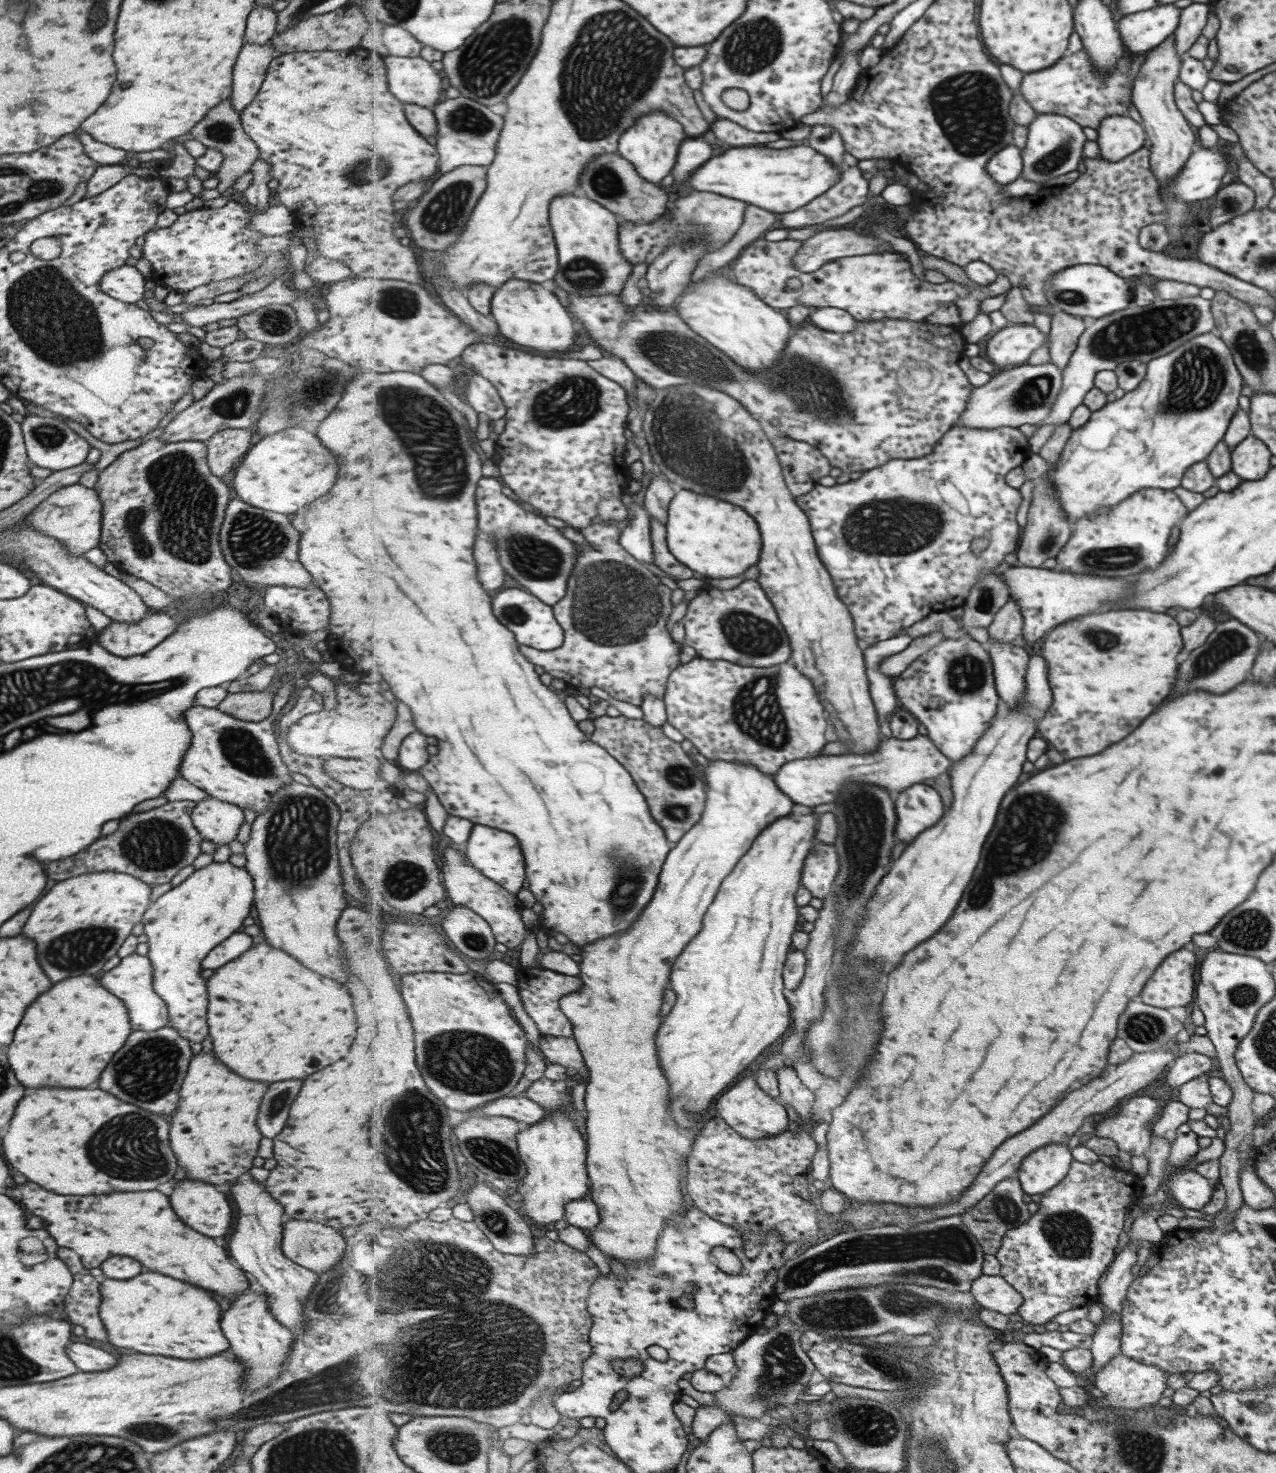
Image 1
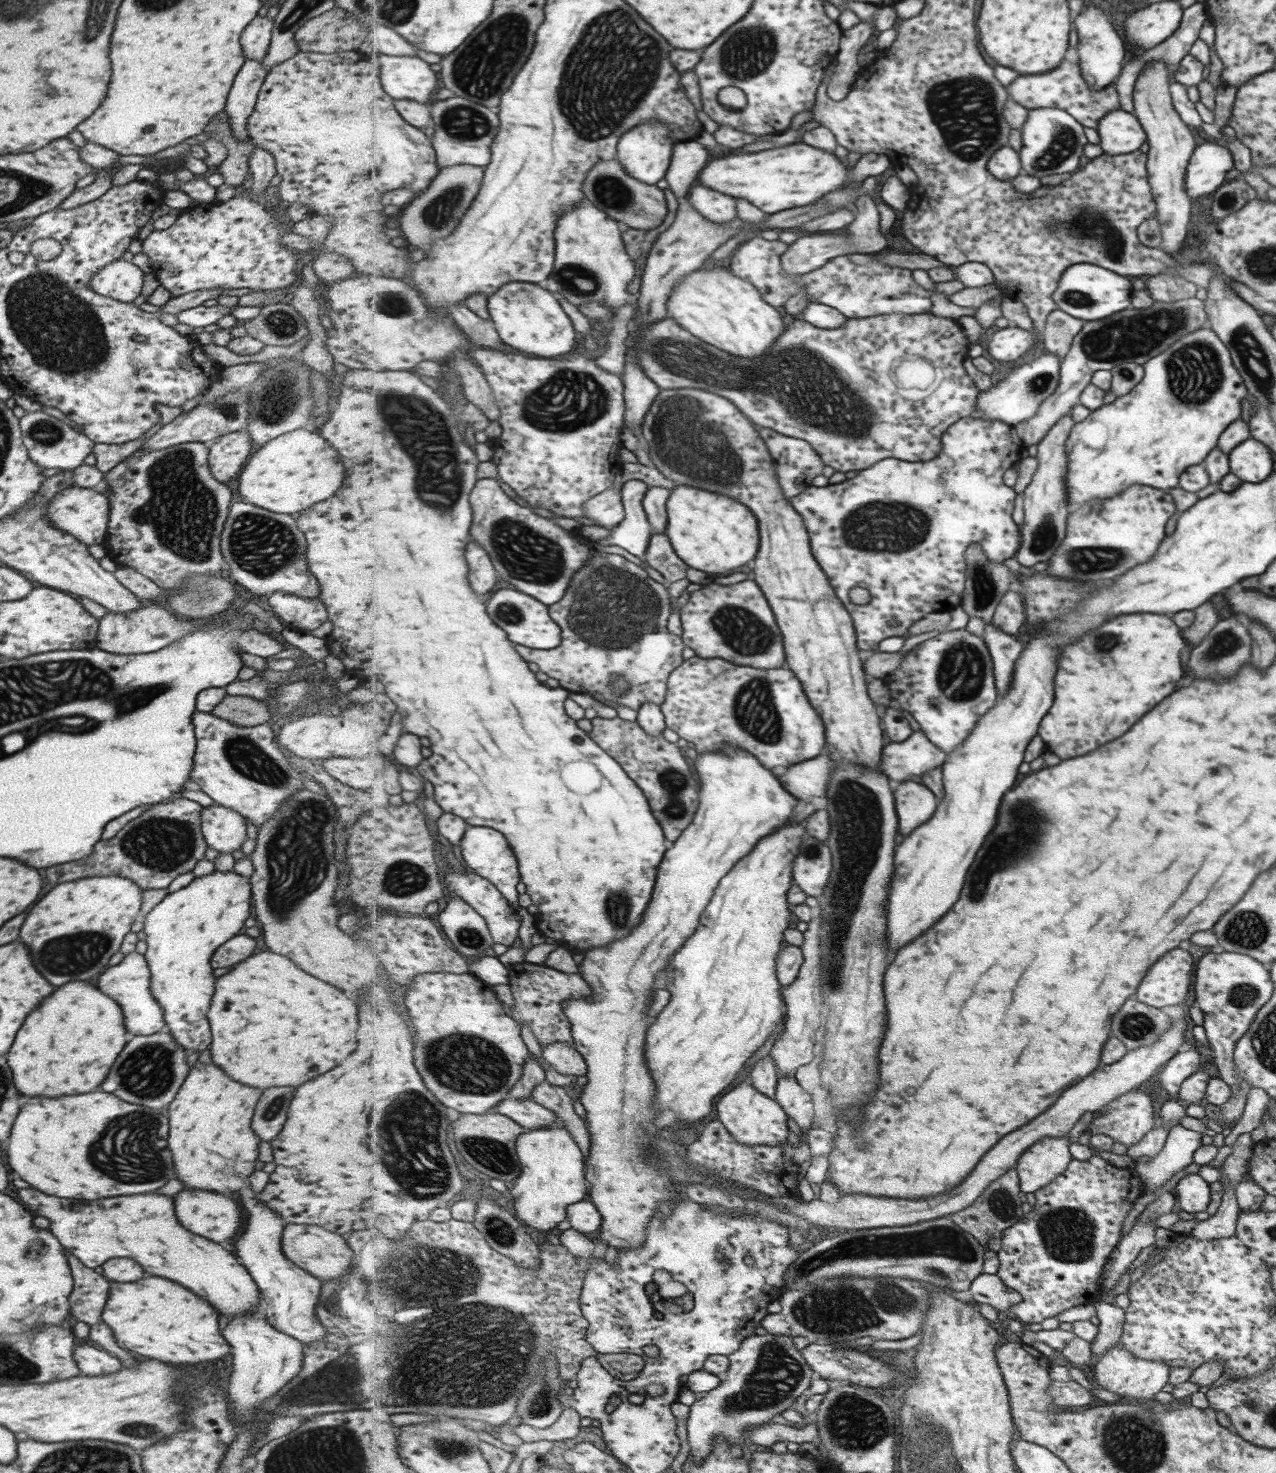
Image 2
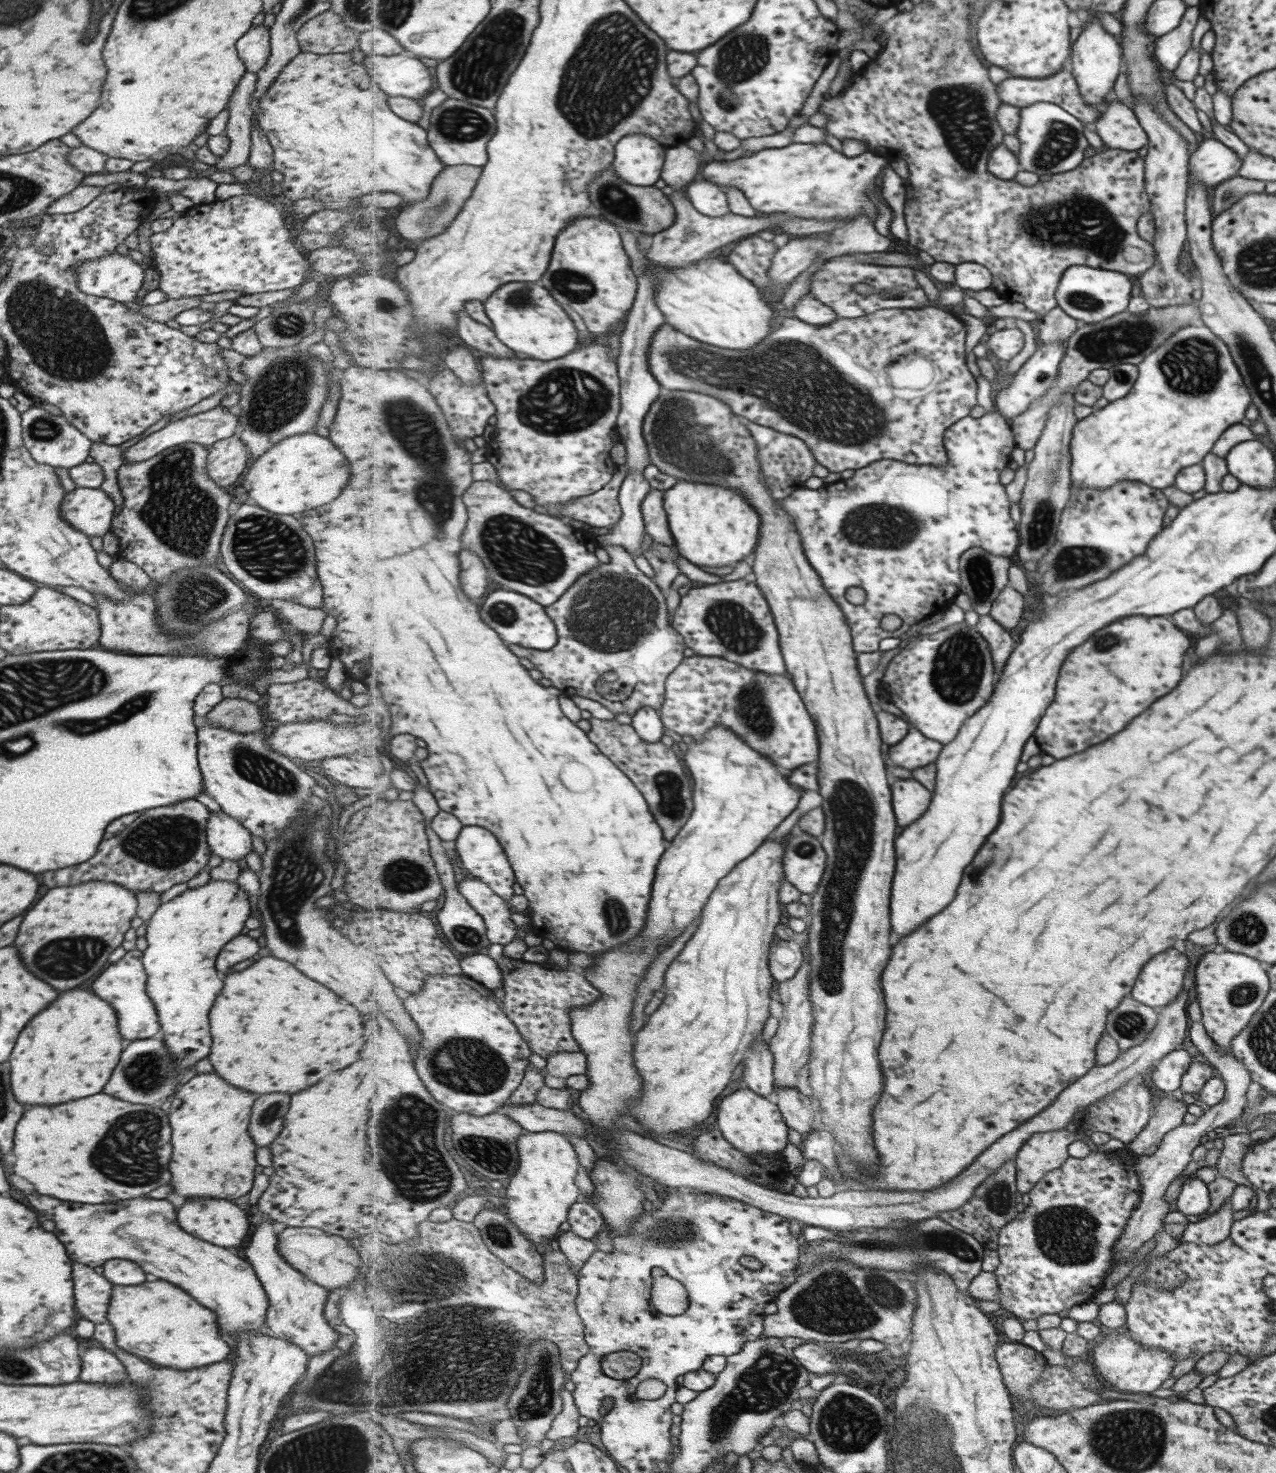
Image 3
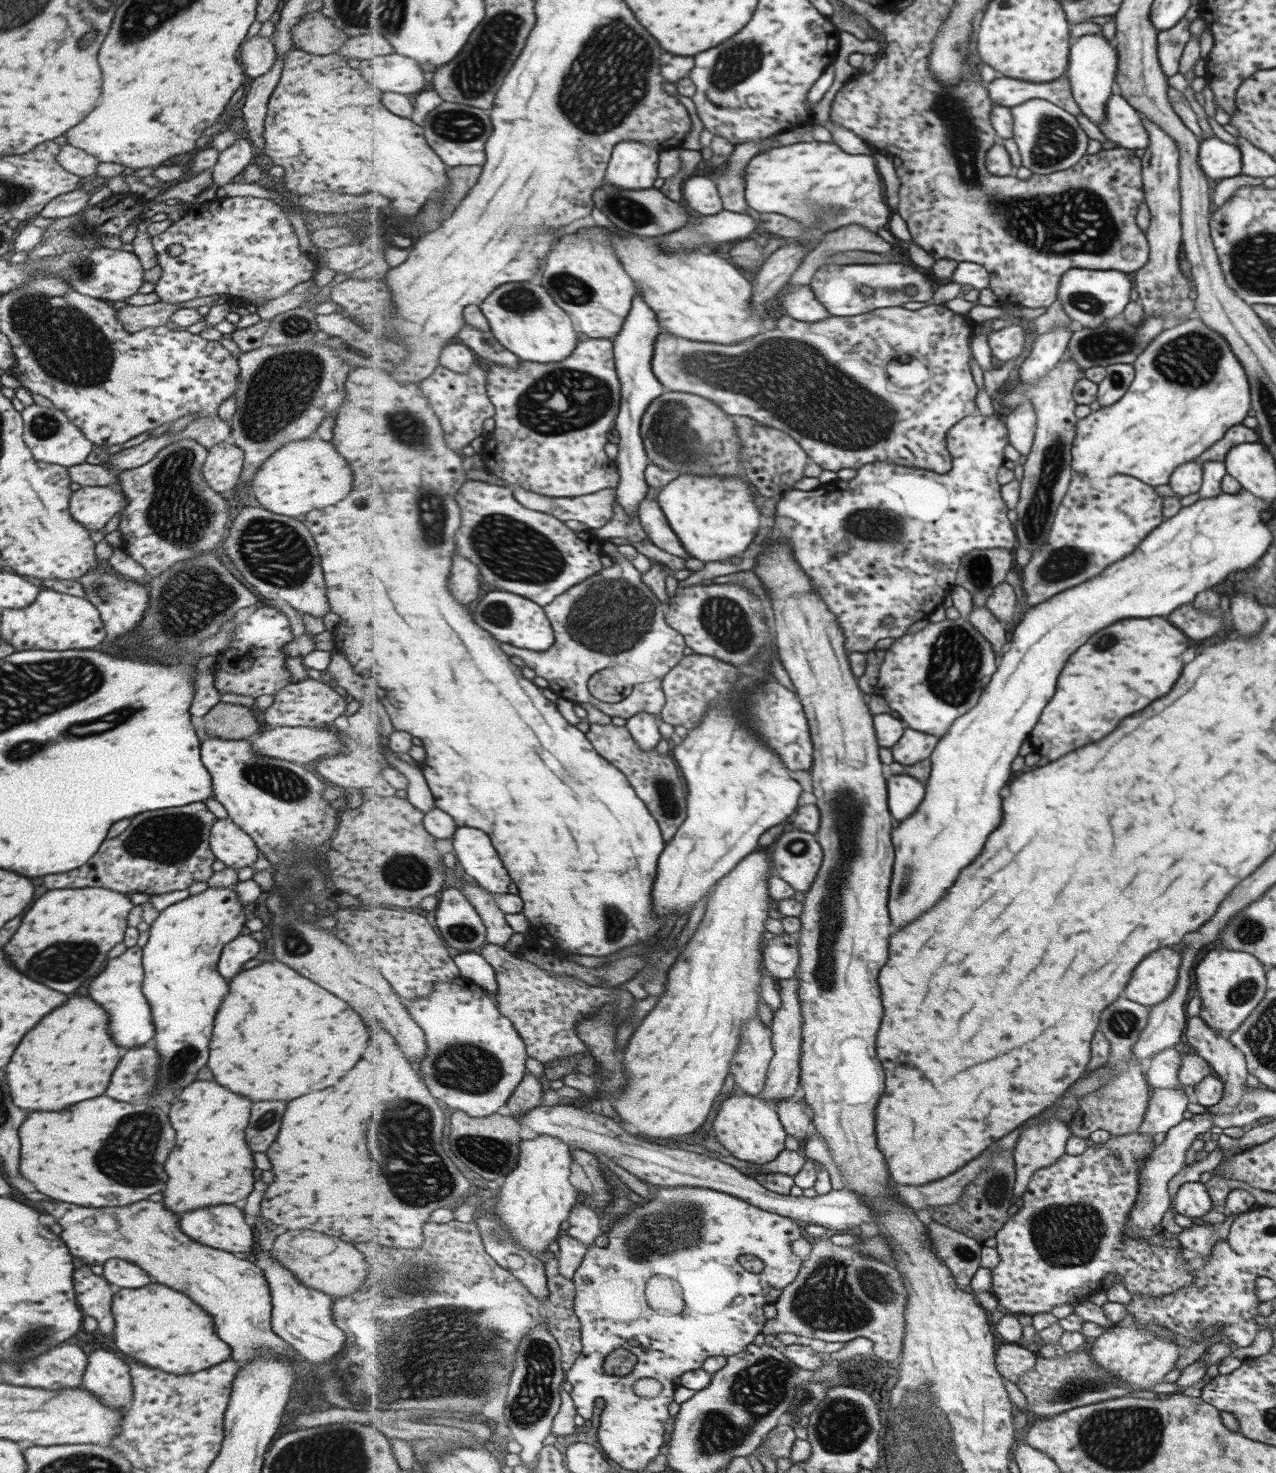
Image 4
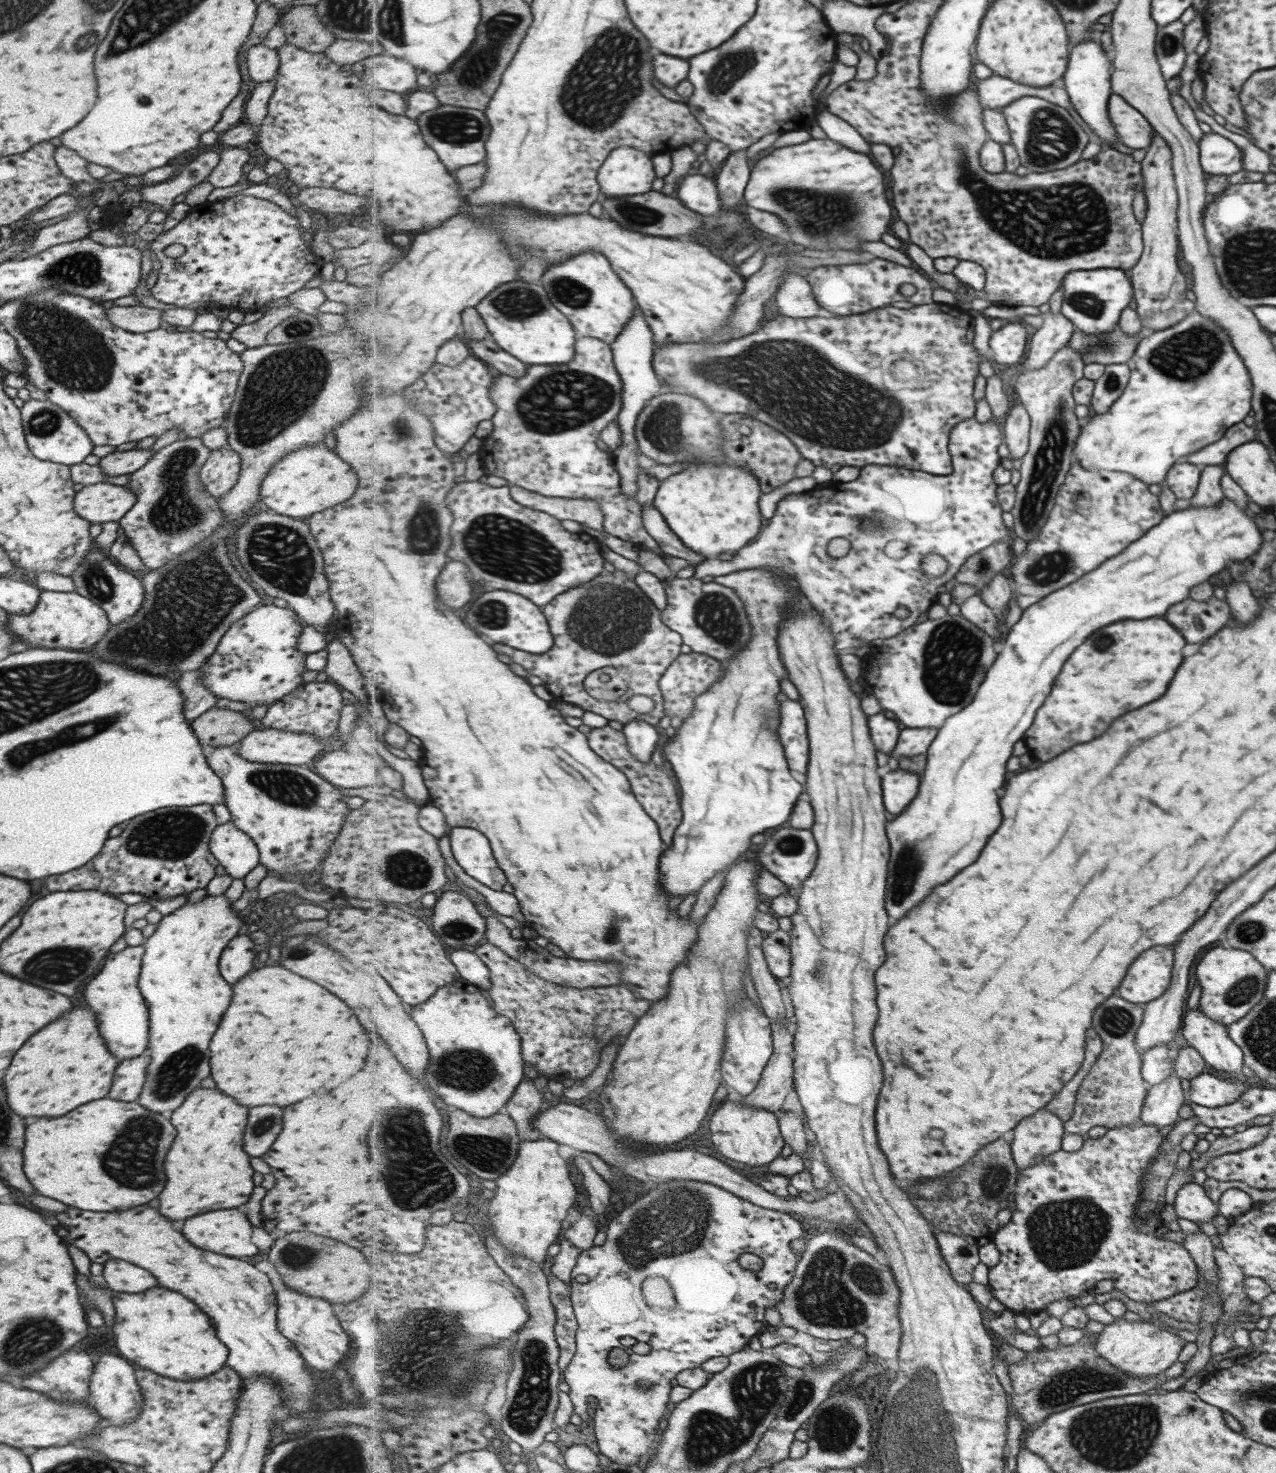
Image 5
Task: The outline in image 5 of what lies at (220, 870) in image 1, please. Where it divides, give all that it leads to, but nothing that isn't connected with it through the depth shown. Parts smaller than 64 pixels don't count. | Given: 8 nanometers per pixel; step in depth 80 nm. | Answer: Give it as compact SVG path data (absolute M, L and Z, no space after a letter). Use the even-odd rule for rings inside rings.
M224 893L206 894L197 902L184 903L178 910L162 916L155 931L144 939L142 944L144 953L141 957L137 986L148 1010L149 1036L145 1053L150 1061L137 1102L150 1112L168 1115L183 1102L186 1094L197 1088L205 1076L209 1076L207 1042L231 1000L231 988L227 982L223 982L219 974L218 960L221 951L237 936L237 930L242 924L227 900Z

